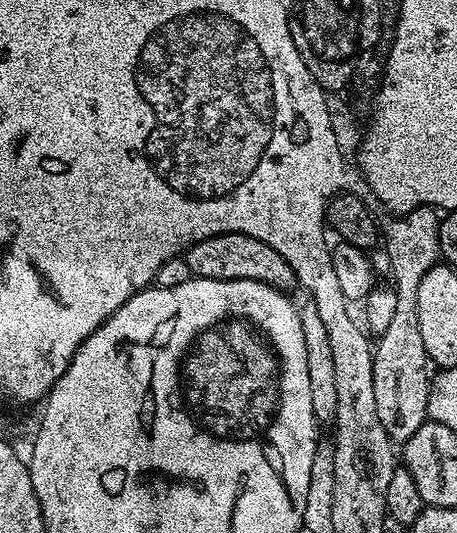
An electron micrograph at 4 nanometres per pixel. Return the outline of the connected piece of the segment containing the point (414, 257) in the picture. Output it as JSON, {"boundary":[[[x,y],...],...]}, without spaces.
{"boundary":[[[420,206],[394,220],[388,227],[385,226],[384,244],[398,302],[389,326],[377,338],[373,350],[372,374],[374,403],[378,403],[378,419],[382,419],[382,427],[386,427],[393,442],[407,443],[410,435],[414,435],[414,431],[418,431],[418,427],[429,420],[430,375],[428,377],[426,371],[428,360],[418,326],[418,284],[426,271],[441,258],[440,217],[431,206]]]}

